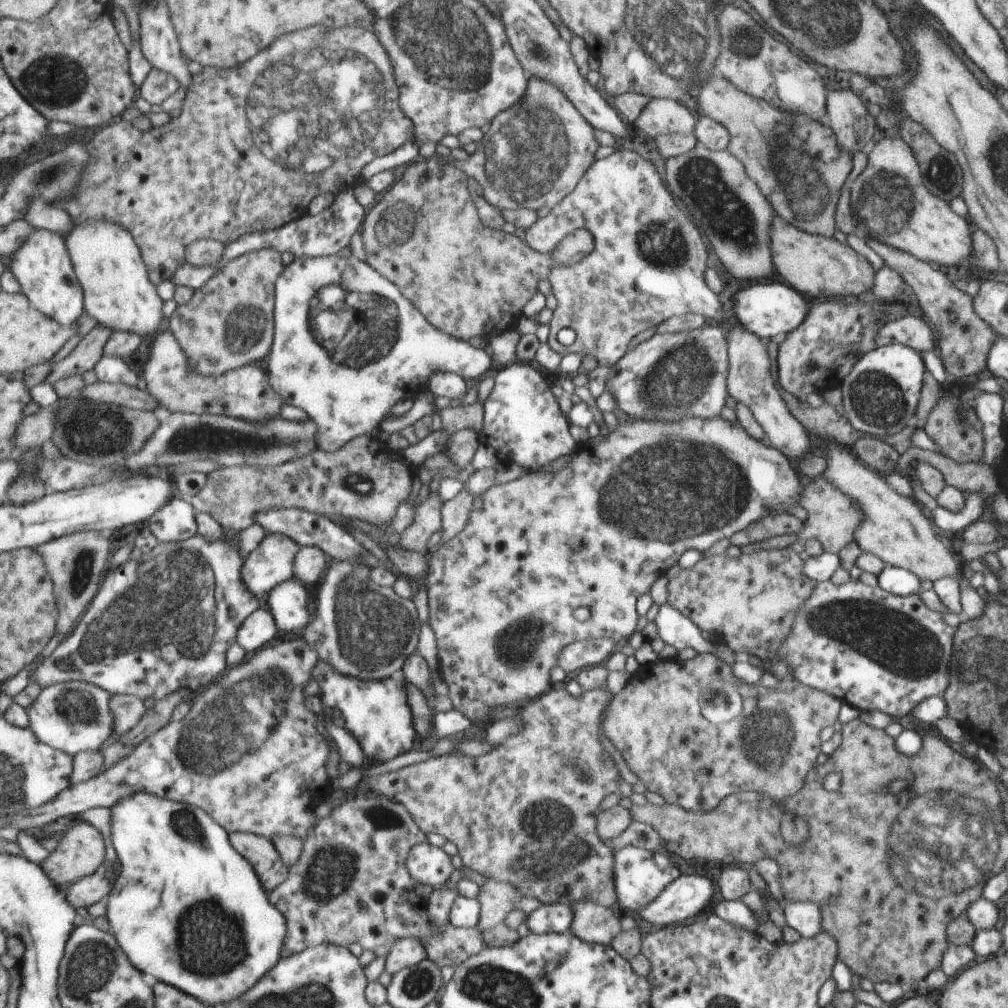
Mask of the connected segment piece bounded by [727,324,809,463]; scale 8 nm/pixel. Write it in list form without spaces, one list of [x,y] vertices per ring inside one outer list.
[[[738,324],[727,330],[727,352],[730,357],[729,374],[727,374],[727,392],[735,402],[745,404],[749,412],[753,414],[762,430],[766,433],[765,441],[774,449],[784,453],[787,457],[793,459],[793,463],[805,458],[809,440],[807,432],[801,428],[798,420],[792,414],[787,412],[783,399],[779,398],[781,394],[775,390],[775,384],[769,374],[769,358],[765,352],[765,346],[759,342],[758,336],[753,336],[751,332],[743,330]]]

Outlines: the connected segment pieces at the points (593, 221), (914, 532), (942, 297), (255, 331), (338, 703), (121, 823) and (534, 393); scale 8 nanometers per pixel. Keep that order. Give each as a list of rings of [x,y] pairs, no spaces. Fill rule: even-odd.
[[[619,149],[614,151],[607,157],[595,160],[595,164],[591,163],[591,172],[587,172],[587,176],[583,176],[583,180],[579,181],[579,188],[575,188],[575,192],[571,192],[571,196],[567,196],[563,201],[560,201],[558,206],[548,216],[539,216],[536,222],[525,231],[524,242],[528,248],[531,248],[537,253],[549,253],[553,252],[555,248],[562,243],[562,241],[573,232],[578,229],[585,229],[590,232],[594,239],[593,250],[573,265],[554,265],[550,268],[550,274],[547,276],[547,281],[551,285],[551,293],[557,301],[557,307],[552,311],[551,321],[549,325],[549,336],[547,338],[547,346],[553,350],[560,357],[566,356],[567,354],[589,354],[597,360],[598,366],[613,366],[621,356],[623,356],[623,348],[627,350],[627,344],[629,340],[641,332],[641,330],[647,330],[651,326],[657,326],[659,322],[671,318],[671,316],[683,316],[687,313],[701,314],[704,318],[713,318],[717,323],[725,323],[726,319],[723,318],[723,312],[721,312],[721,302],[716,294],[713,294],[705,282],[703,282],[703,272],[707,268],[707,248],[701,240],[701,234],[699,230],[693,226],[693,222],[685,216],[685,212],[679,210],[679,206],[675,206],[671,194],[667,192],[667,188],[663,186],[663,182],[659,180],[655,168],[643,160],[639,154],[625,149]],[[561,328],[570,328],[575,333],[575,341],[570,346],[562,346],[556,340],[556,334]]]
[[[833,443],[827,445],[826,460],[827,466],[821,474],[823,478],[861,508],[861,522],[853,532],[853,541],[861,552],[876,556],[884,565],[907,569],[920,580],[935,582],[957,577],[957,564],[951,554],[945,552],[945,546],[935,538],[929,520],[911,498],[899,496],[885,484],[877,471],[871,474],[871,469],[861,466],[847,450],[833,446]]]
[[[865,238],[864,242],[881,258],[883,265],[898,273],[913,290],[919,307],[927,316],[927,322],[933,324],[937,330],[941,364],[949,379],[968,380],[983,371],[986,367],[986,356],[998,335],[986,321],[973,314],[969,295],[965,291],[957,290],[939,270],[929,268],[928,262],[921,262],[918,257],[913,258],[911,254],[895,250],[871,238]]]
[[[276,249],[251,252],[221,266],[214,278],[196,290],[195,297],[188,304],[181,305],[175,315],[167,321],[183,351],[190,358],[195,371],[206,376],[217,377],[237,371],[250,364],[267,360],[274,344],[274,309],[276,306],[276,283],[282,276],[283,260]]]
[[[319,660],[312,679],[318,683],[317,697],[321,700],[323,710],[320,714],[332,719],[335,726],[344,726],[359,740],[367,760],[376,764],[389,763],[392,759],[413,746],[415,740],[414,726],[411,726],[412,714],[406,700],[403,681],[390,678],[379,681],[359,681],[343,677],[332,670],[329,664]]]
[[[140,791],[122,799],[112,812],[112,842],[121,863],[120,875],[115,880],[107,904],[107,917],[111,933],[115,936],[128,960],[151,981],[160,981],[175,986],[187,995],[202,1001],[207,1007],[235,1001],[259,983],[281,959],[281,948],[286,940],[288,925],[286,917],[270,902],[269,893],[255,873],[254,866],[243,857],[230,840],[230,832],[219,825],[203,808],[156,796],[154,793]]]
[[[515,361],[493,373],[495,384],[483,404],[483,426],[479,437],[491,446],[496,459],[504,464],[515,463],[526,470],[540,470],[544,465],[573,454],[573,438],[567,432],[567,420],[559,412],[549,386],[525,361]]]

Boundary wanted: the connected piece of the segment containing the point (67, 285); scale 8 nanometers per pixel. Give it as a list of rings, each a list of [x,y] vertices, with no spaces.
[[[35,228],[29,240],[8,261],[8,266],[32,304],[59,324],[71,326],[86,312],[82,282],[75,272],[65,236],[47,228]]]

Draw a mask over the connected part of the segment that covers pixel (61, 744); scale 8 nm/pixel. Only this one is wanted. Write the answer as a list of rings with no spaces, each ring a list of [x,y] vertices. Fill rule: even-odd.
[[[67,681],[49,685],[42,689],[33,706],[27,709],[30,729],[39,740],[72,757],[86,750],[102,750],[112,741],[114,734],[111,698],[109,690],[87,681]]]

